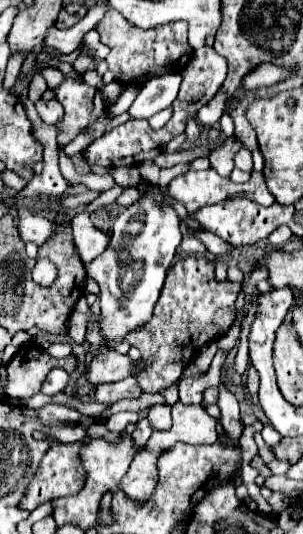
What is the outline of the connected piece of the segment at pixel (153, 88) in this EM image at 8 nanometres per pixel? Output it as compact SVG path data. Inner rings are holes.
M178 72L166 73L166 75L154 77L152 81L146 81L138 99L130 105L128 115L132 119L148 119L154 113L170 107L178 97L180 81L182 77Z

